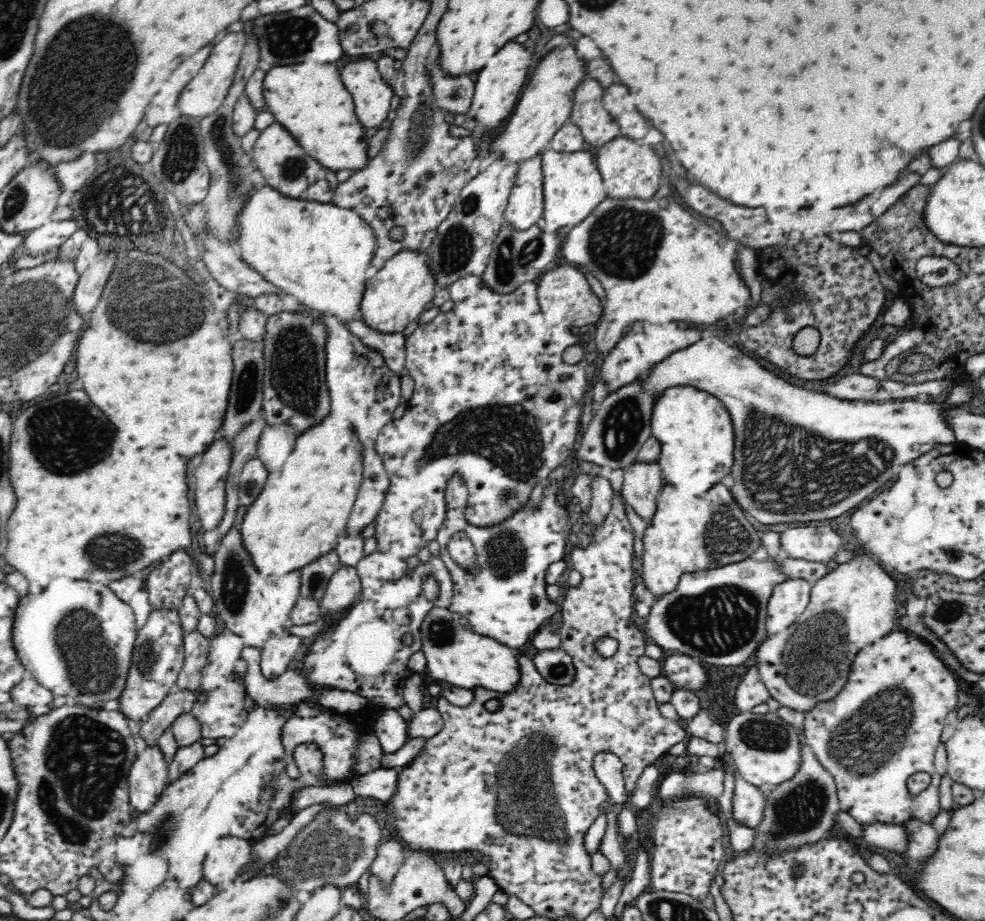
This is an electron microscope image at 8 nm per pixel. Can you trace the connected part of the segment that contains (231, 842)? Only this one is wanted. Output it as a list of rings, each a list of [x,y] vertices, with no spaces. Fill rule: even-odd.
[[[234,836],[219,838],[203,862],[203,879],[224,889],[241,879],[240,868],[250,860],[252,840]]]

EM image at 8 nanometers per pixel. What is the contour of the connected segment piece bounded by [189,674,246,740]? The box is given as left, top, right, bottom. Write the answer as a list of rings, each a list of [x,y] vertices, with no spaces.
[[[230,674],[226,680],[205,701],[198,701],[189,712],[196,718],[201,726],[201,738],[218,739],[226,736],[228,726],[236,724],[236,718],[240,716],[244,708],[246,686],[236,681],[236,677]]]

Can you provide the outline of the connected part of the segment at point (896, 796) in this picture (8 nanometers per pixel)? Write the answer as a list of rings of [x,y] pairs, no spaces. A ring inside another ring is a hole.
[[[905,630],[896,631],[859,650],[841,693],[831,701],[819,702],[805,713],[802,742],[812,749],[818,762],[834,779],[841,810],[851,814],[859,823],[890,822],[900,825],[910,816],[931,823],[941,808],[938,790],[941,776],[934,766],[934,752],[941,743],[947,715],[956,711],[956,706],[956,676],[928,644],[908,636]],[[918,772],[930,775],[931,782],[924,792],[912,799],[906,782],[909,776]]]

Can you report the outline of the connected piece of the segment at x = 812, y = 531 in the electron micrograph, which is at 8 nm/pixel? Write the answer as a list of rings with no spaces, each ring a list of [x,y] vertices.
[[[806,526],[784,530],[780,534],[779,545],[790,559],[830,565],[842,549],[842,538],[830,526]]]

